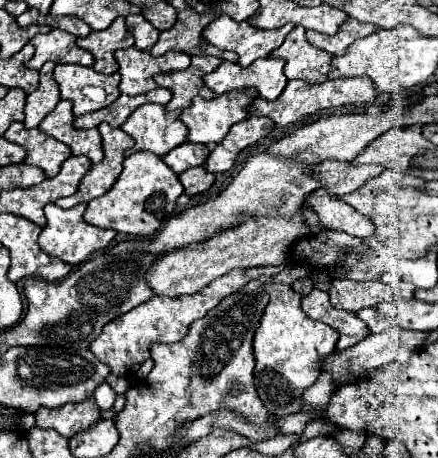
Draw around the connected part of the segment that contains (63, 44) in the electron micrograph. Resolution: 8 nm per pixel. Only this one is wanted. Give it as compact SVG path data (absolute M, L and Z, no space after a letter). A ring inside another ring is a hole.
M52 29L46 35L36 35L30 43L36 47L36 53L30 61L26 61L28 69L40 69L46 61L94 65L94 57L76 45L74 35L62 29Z

